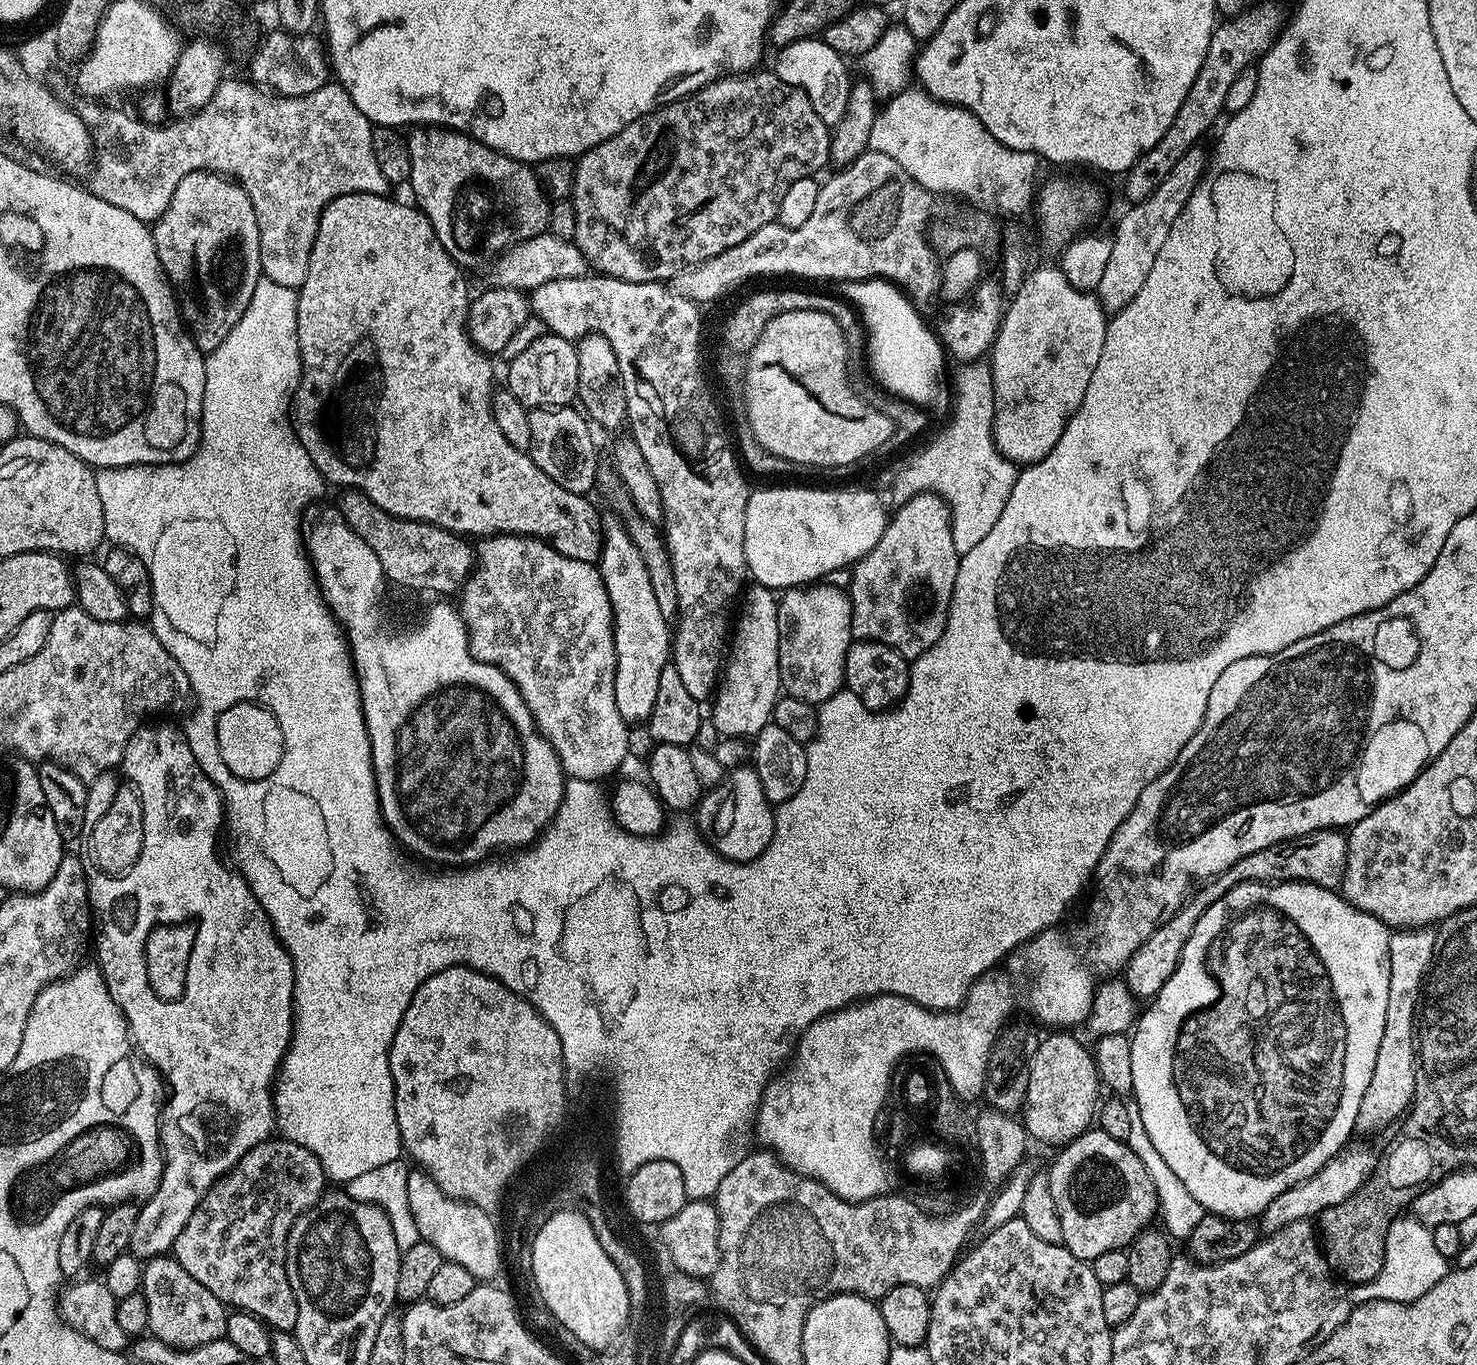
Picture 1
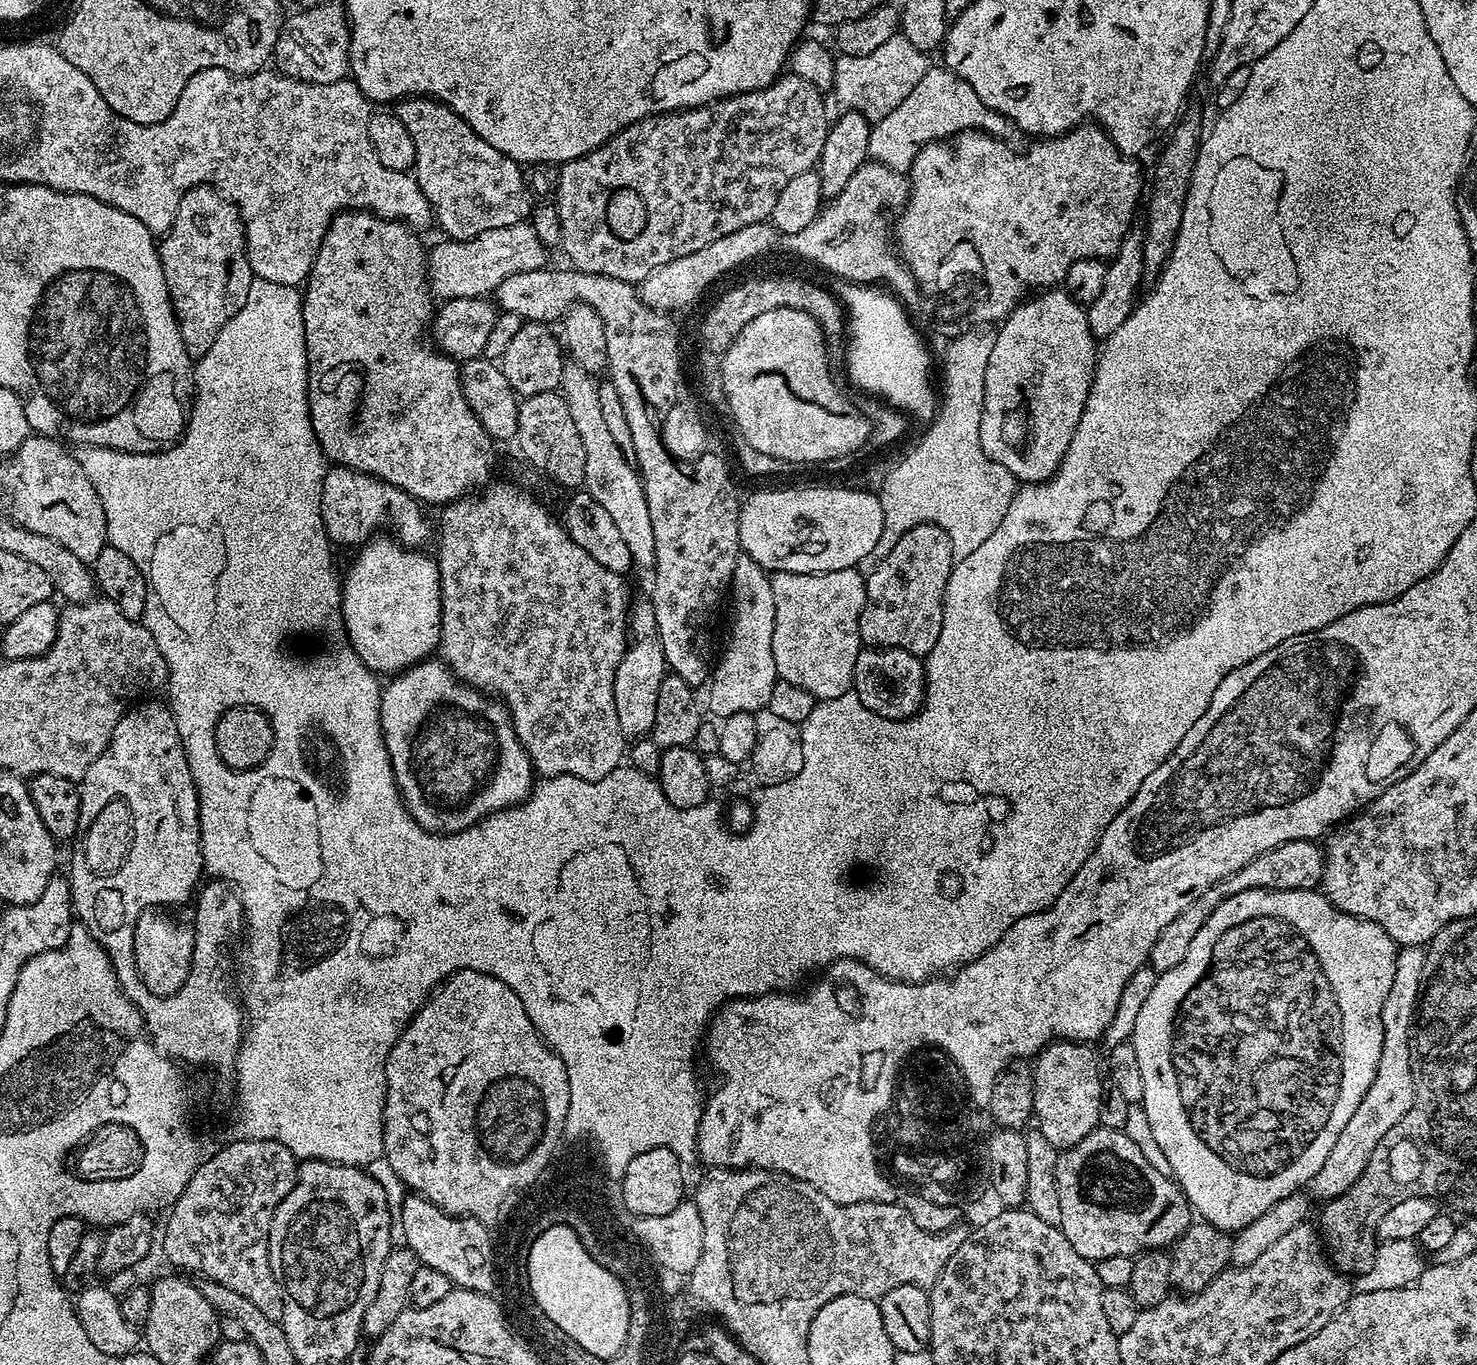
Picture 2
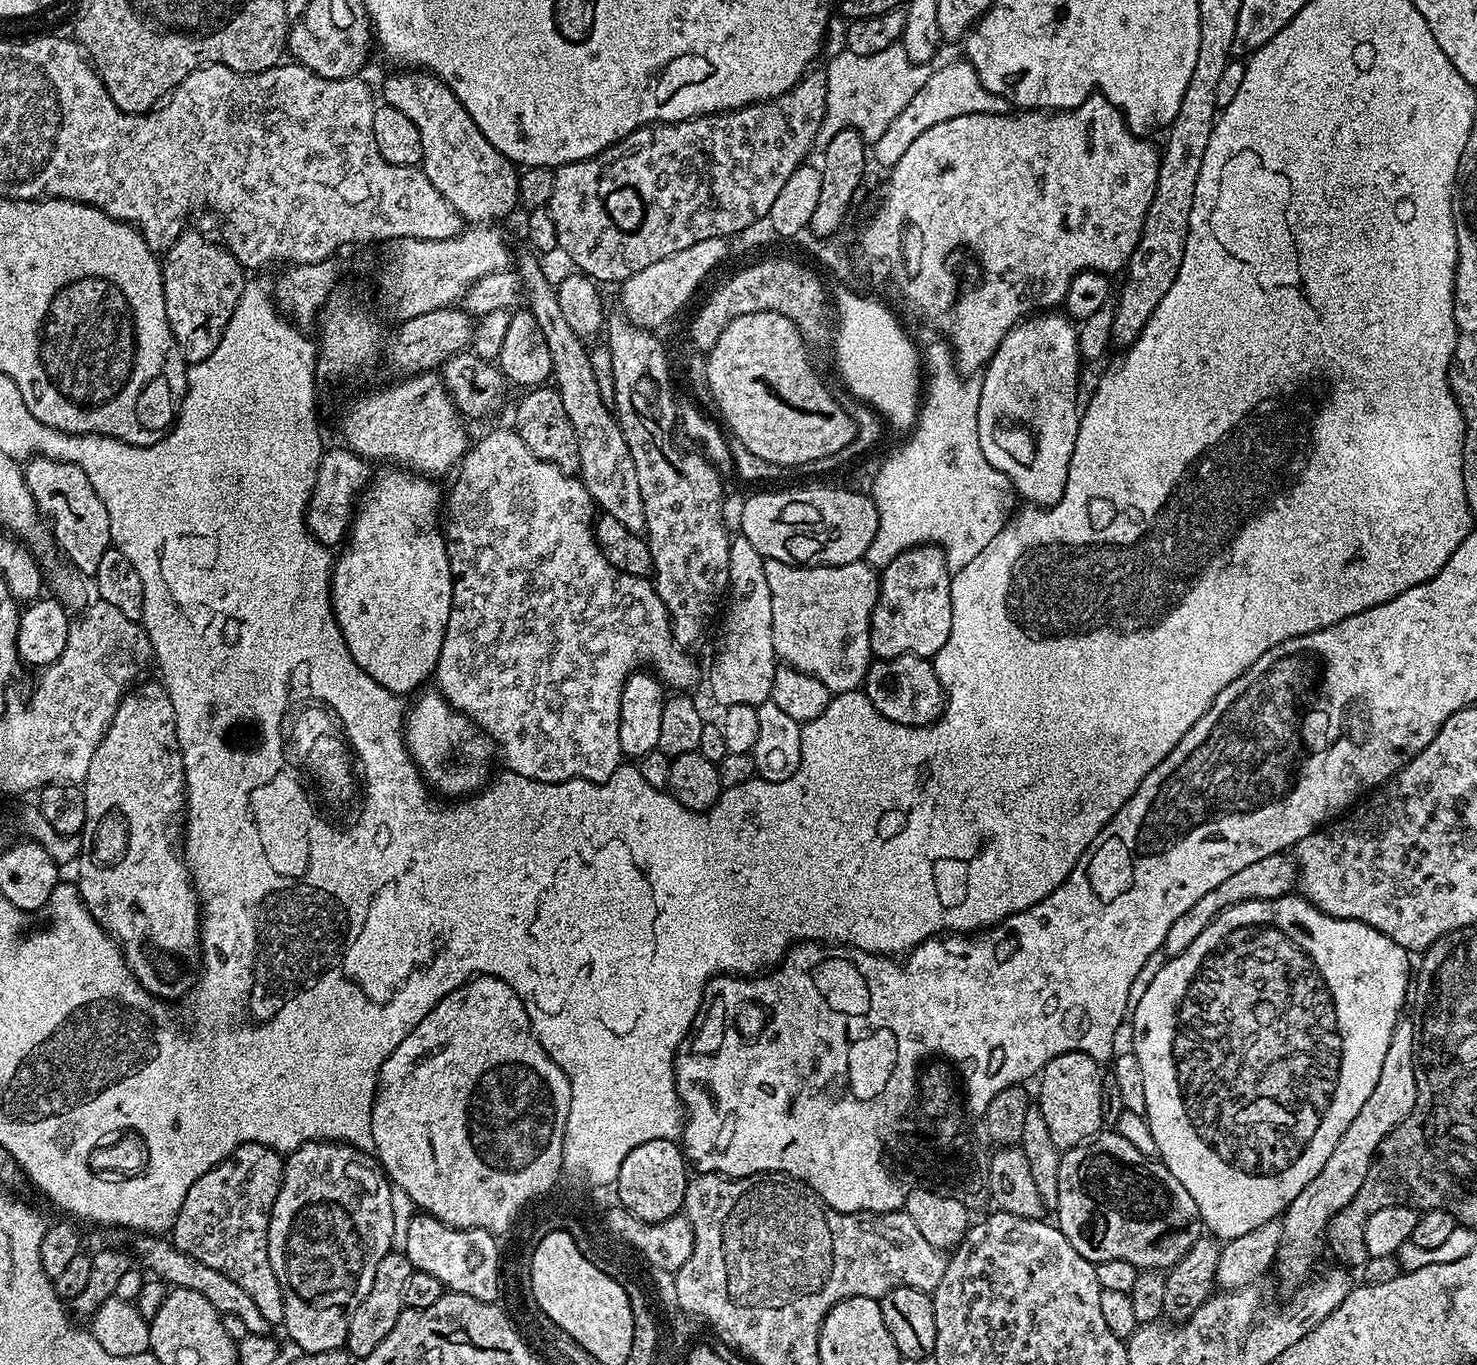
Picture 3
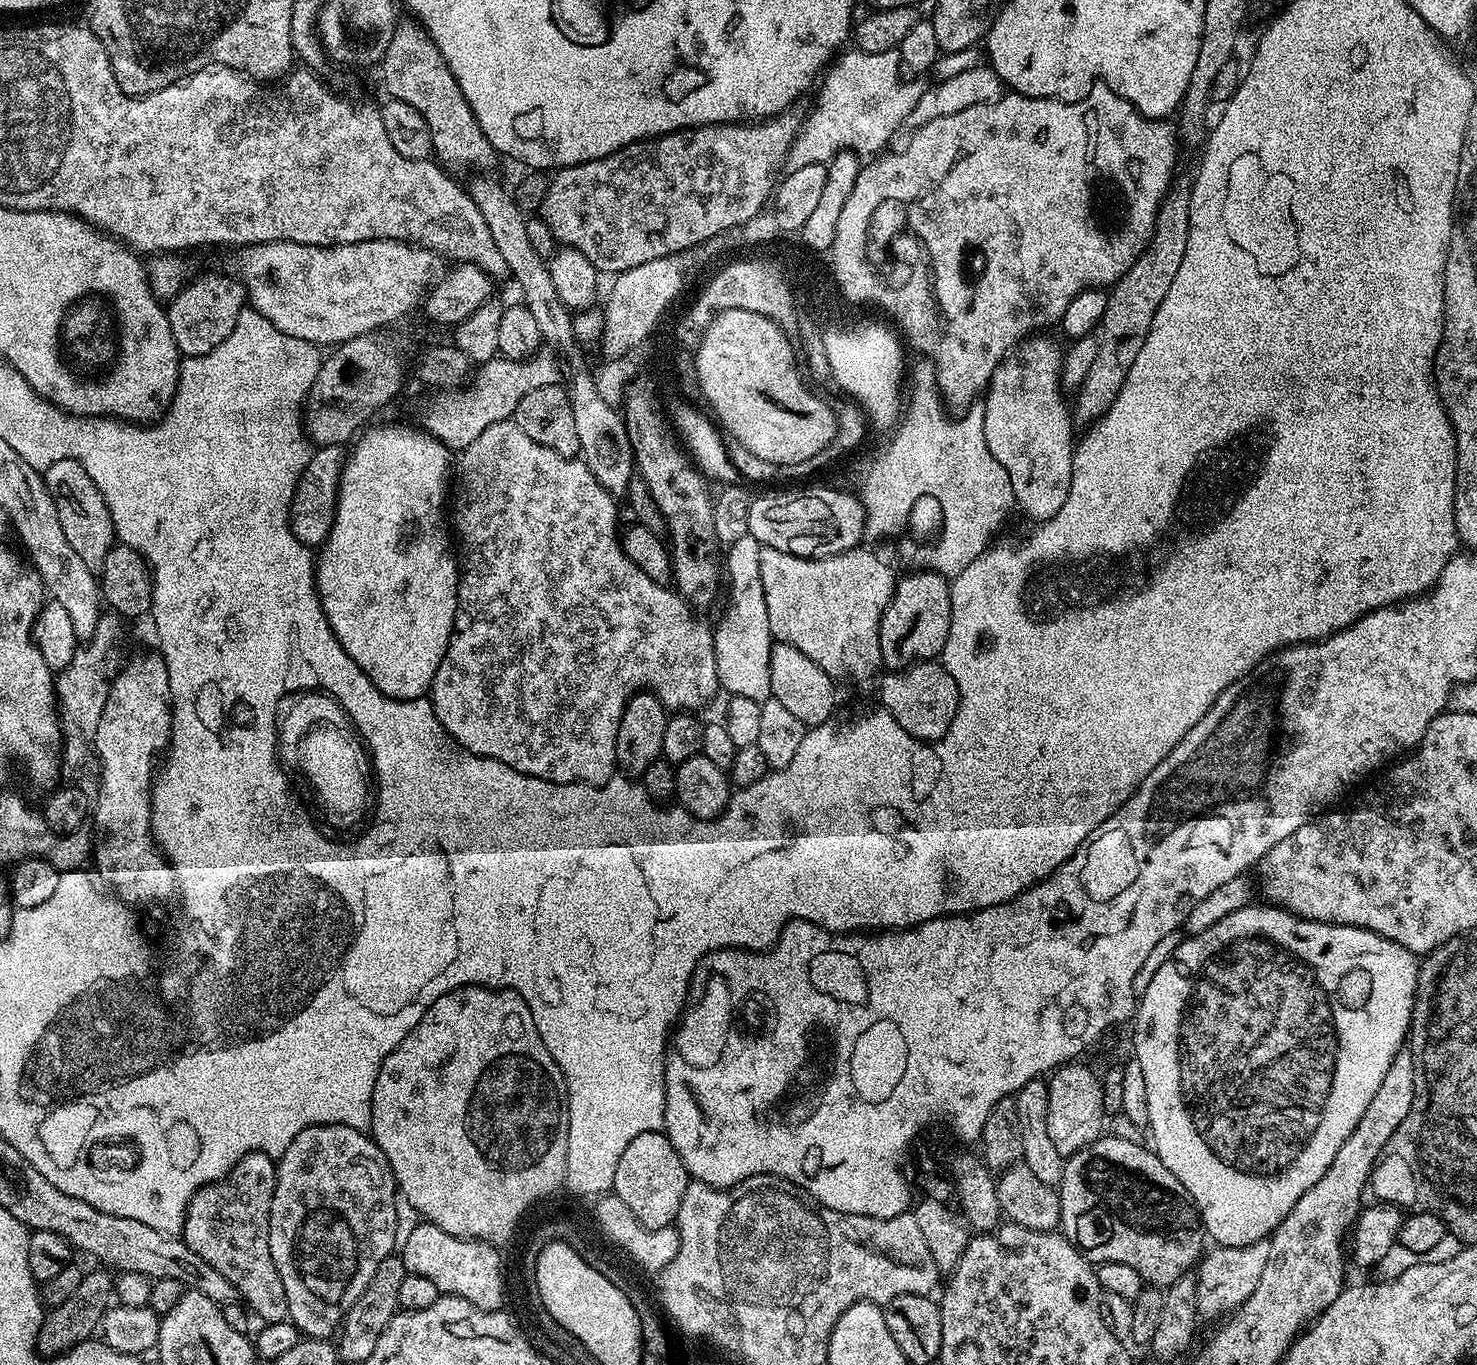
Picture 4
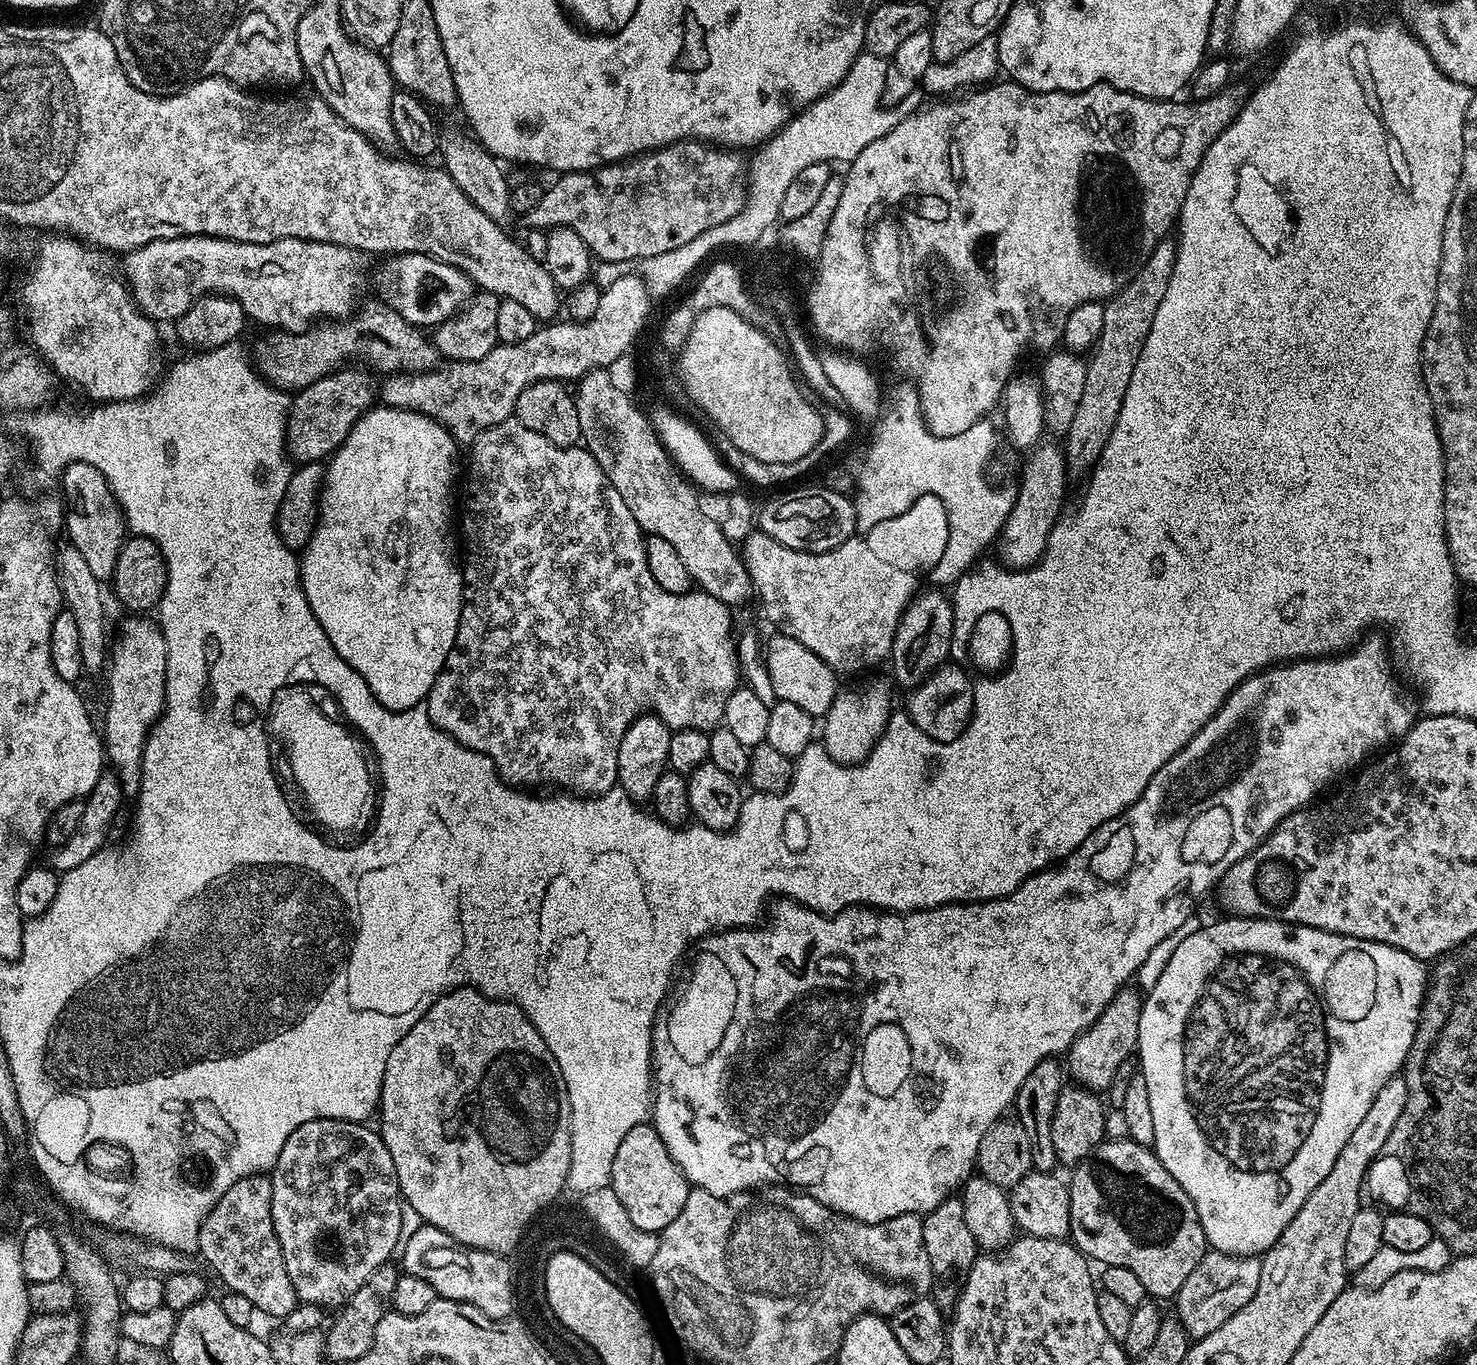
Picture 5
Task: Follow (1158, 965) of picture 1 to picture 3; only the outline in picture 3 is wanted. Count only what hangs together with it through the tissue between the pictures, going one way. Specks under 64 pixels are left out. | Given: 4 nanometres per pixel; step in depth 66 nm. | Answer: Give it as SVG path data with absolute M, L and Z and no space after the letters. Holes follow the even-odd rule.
M1284 852L1270 854L1270 858L1261 858L1259 862L1238 870L1238 874L1230 874L1226 882L1214 886L1214 890L1209 890L1204 897L1198 898L1198 902L1194 902L1190 910L1185 910L1174 921L1174 926L1170 926L1170 931L1166 934L1166 942L1162 949L1164 955L1171 958L1182 954L1182 950L1186 950L1186 946L1190 946L1190 942L1194 942L1194 938L1198 938L1198 934L1202 934L1202 930L1206 930L1206 926L1210 926L1210 922L1214 922L1214 918L1222 914L1222 910L1247 900L1273 900L1279 896L1287 896L1297 887L1297 884L1296 861Z

